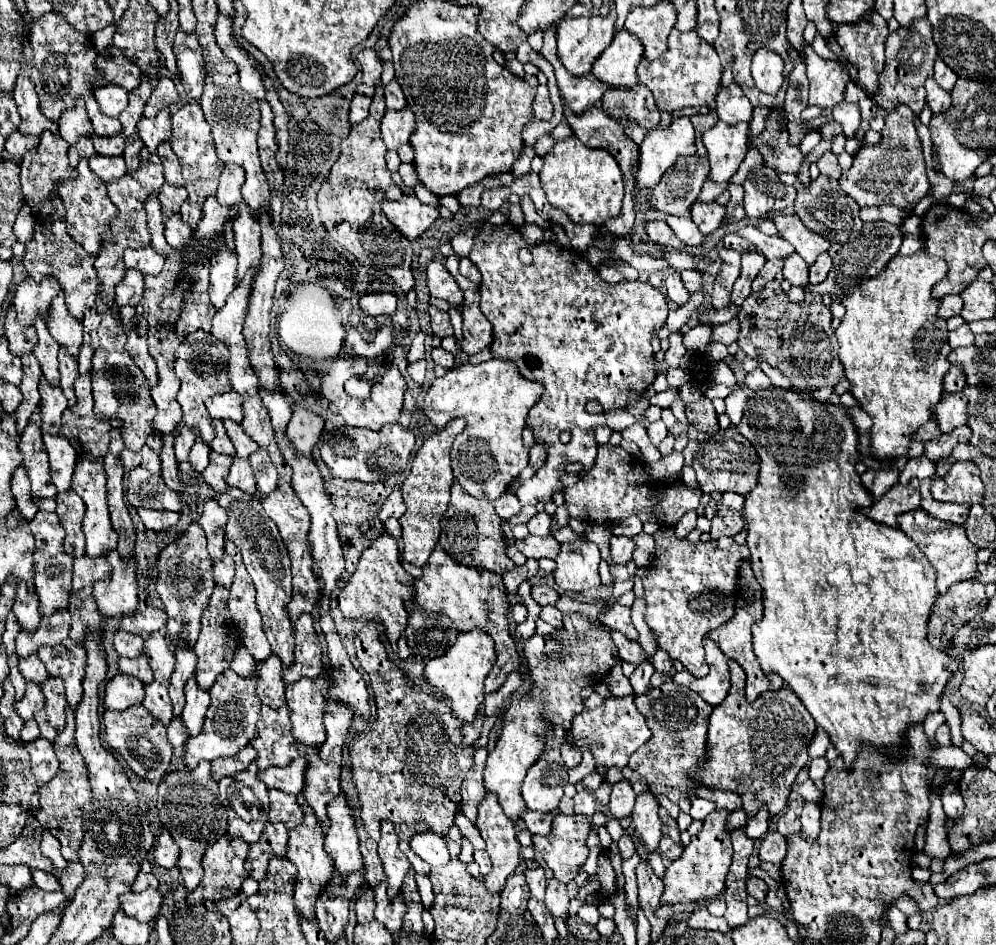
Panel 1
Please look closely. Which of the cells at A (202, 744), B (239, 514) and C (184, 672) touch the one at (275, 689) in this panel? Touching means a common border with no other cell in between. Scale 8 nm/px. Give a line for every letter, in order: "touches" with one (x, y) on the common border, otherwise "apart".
A: touches (256, 692)
B: touches (279, 658)
C: apart

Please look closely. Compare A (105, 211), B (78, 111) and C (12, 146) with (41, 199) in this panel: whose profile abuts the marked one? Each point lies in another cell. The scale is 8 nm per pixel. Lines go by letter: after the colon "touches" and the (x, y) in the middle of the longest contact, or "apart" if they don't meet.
A: touches (68, 177)
B: touches (64, 138)
C: touches (35, 147)

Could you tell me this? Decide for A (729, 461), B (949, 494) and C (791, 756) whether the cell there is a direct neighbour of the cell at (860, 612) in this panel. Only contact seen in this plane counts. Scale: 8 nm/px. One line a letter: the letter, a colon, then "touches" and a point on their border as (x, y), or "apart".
A: touches (756, 455)
B: apart
C: touches (803, 704)

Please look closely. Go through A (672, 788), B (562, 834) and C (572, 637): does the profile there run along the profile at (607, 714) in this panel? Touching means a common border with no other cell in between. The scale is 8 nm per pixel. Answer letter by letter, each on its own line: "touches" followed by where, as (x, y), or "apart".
A: touches (647, 726)
B: apart
C: touches (573, 719)

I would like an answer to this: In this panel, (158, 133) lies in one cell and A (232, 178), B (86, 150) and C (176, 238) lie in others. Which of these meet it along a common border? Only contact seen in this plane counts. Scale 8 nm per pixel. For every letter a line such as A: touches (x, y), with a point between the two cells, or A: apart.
A: apart
B: apart
C: apart

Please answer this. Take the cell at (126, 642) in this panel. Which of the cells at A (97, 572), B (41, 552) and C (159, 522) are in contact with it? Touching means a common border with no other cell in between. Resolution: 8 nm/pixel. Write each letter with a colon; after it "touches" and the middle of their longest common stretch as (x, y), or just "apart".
A: apart
B: apart
C: apart

